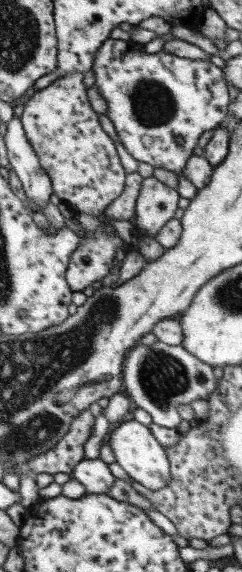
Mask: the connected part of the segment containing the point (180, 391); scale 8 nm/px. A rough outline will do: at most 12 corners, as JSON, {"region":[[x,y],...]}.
{"region":[[182,344],[135,345],[125,393],[177,429],[179,406],[208,400],[213,367]]}

